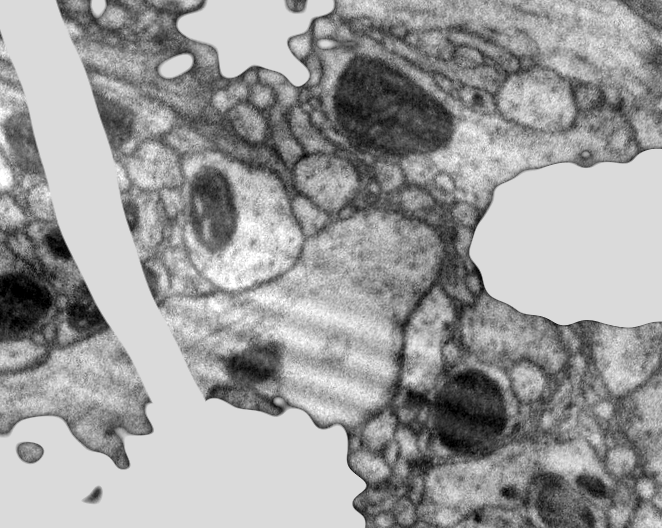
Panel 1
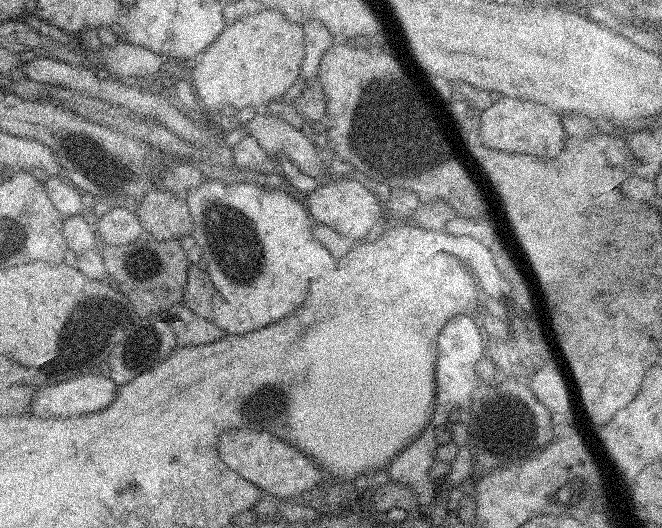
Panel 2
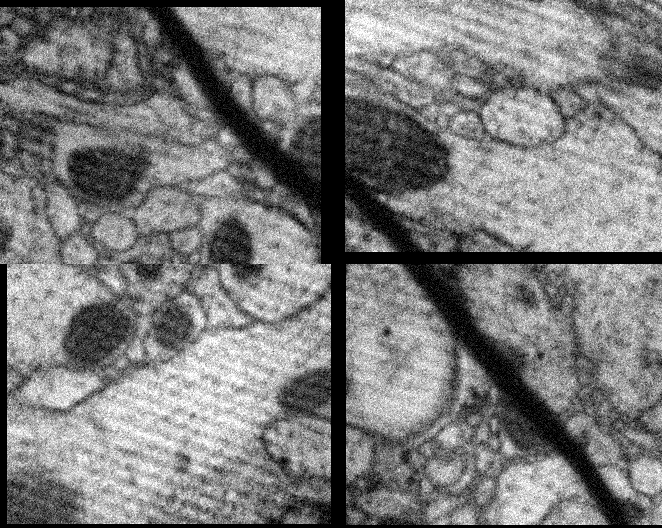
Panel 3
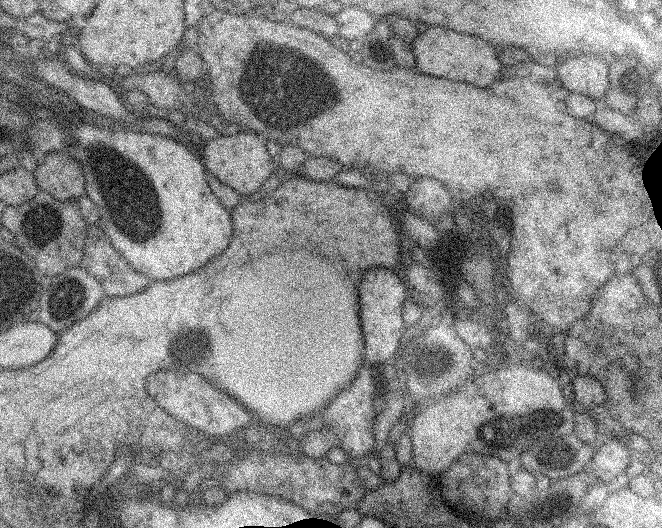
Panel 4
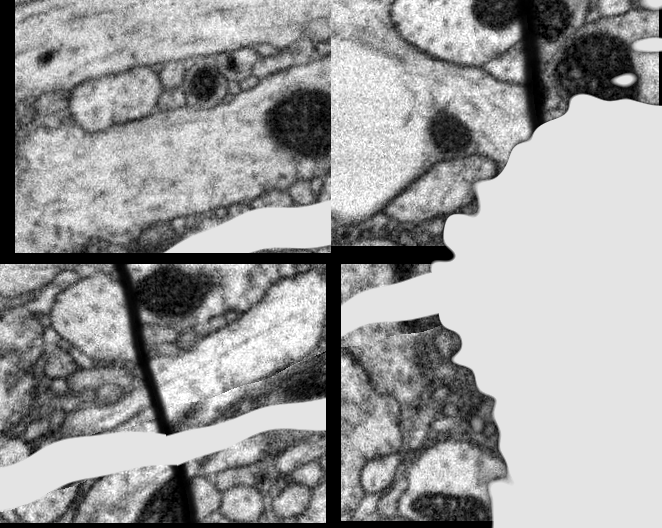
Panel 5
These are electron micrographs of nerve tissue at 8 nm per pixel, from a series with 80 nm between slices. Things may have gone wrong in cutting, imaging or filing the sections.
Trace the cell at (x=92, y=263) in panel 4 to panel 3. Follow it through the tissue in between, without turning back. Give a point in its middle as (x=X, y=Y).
(x=220, y=313)

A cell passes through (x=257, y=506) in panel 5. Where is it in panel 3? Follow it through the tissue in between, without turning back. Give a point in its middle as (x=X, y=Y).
(x=113, y=230)

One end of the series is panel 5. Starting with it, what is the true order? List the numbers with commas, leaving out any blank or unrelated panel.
5, 4, 2, 1, 3

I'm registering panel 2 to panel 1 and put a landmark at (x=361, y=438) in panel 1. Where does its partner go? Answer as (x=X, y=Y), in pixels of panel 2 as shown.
(x=394, y=464)

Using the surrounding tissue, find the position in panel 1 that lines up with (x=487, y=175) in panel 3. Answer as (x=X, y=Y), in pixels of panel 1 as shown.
(x=495, y=153)

